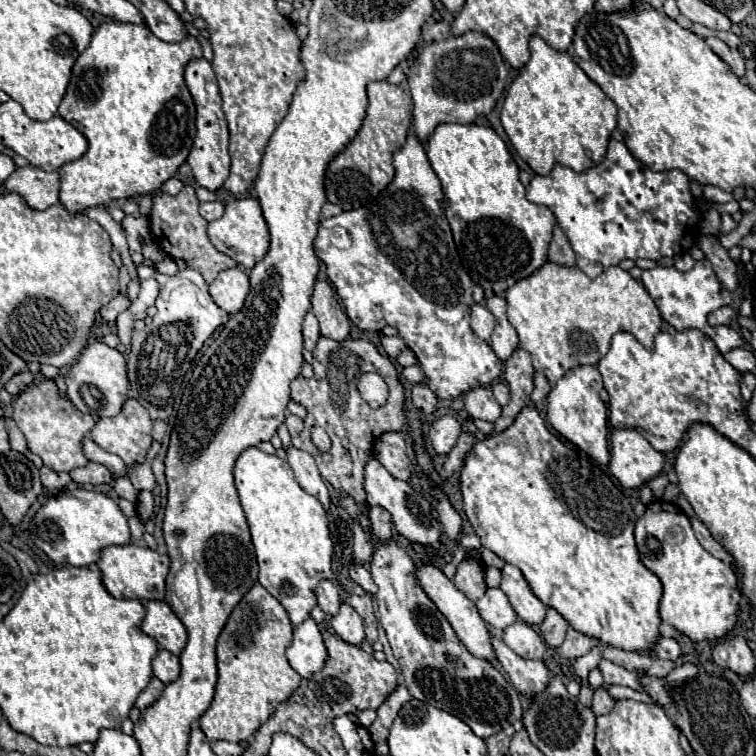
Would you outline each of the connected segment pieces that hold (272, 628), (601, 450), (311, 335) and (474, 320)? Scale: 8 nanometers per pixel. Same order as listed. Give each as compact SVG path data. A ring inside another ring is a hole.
M254 583L234 607L216 645L218 683L214 701L200 717L200 729L210 741L248 741L276 711L278 703L288 699L298 687L302 677L290 667L284 655L292 639L292 629L284 607L260 583Z
M576 367L570 369L564 379L560 379L552 391L548 393L548 423L566 437L572 445L588 453L600 465L610 463L610 449L608 449L608 413L606 405L600 399L602 391L602 377L596 367Z
M312 311L306 313L304 325L302 325L302 335L304 335L304 349L314 351L318 339L320 339L320 325L316 321L316 317L312 315Z
M472 305L470 327L472 327L472 331L474 331L480 339L488 341L490 335L492 335L492 331L494 331L494 325L496 325L496 319L494 319L494 315L492 315L484 305Z

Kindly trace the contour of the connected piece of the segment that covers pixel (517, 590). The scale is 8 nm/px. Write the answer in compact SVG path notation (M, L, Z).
M506 565L502 569L502 583L500 589L510 599L510 605L514 607L516 615L526 621L528 625L540 625L546 617L548 607L530 591L522 571L514 565Z

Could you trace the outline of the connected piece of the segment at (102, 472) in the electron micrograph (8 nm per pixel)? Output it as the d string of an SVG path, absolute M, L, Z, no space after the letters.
M88 463L82 469L74 469L70 471L70 477L74 483L80 483L80 485L102 485L102 483L112 485L114 483L112 473L100 463Z

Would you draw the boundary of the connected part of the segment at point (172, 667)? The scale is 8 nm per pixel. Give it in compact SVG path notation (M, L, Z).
M162 649L152 661L152 673L162 683L170 683L180 675L180 659L176 655L172 655L170 651Z

